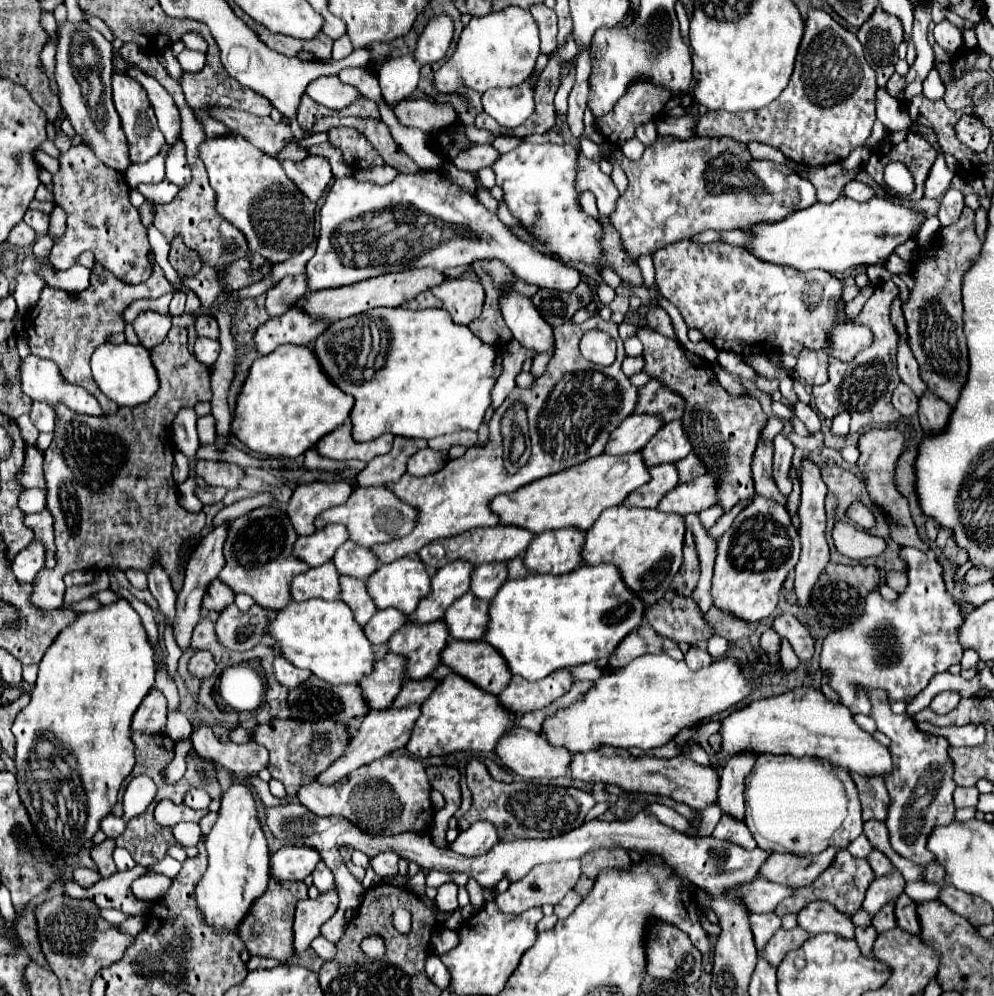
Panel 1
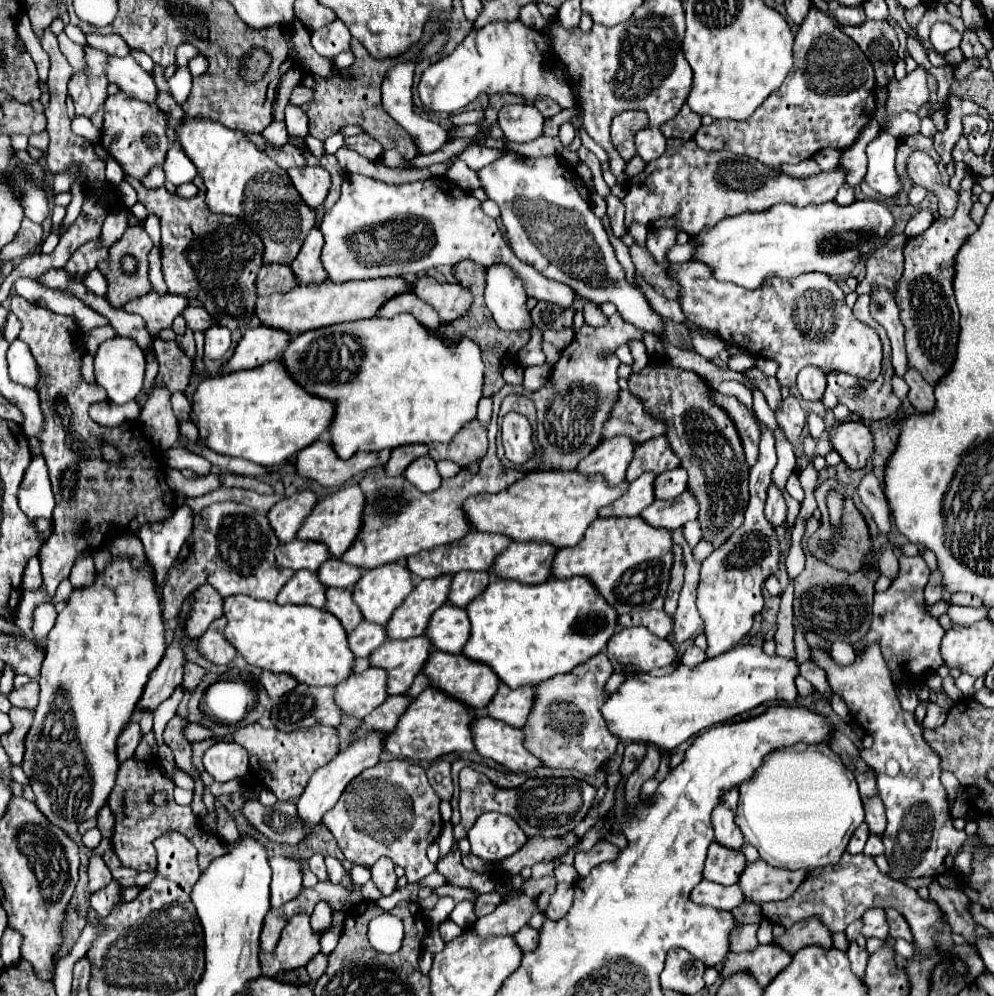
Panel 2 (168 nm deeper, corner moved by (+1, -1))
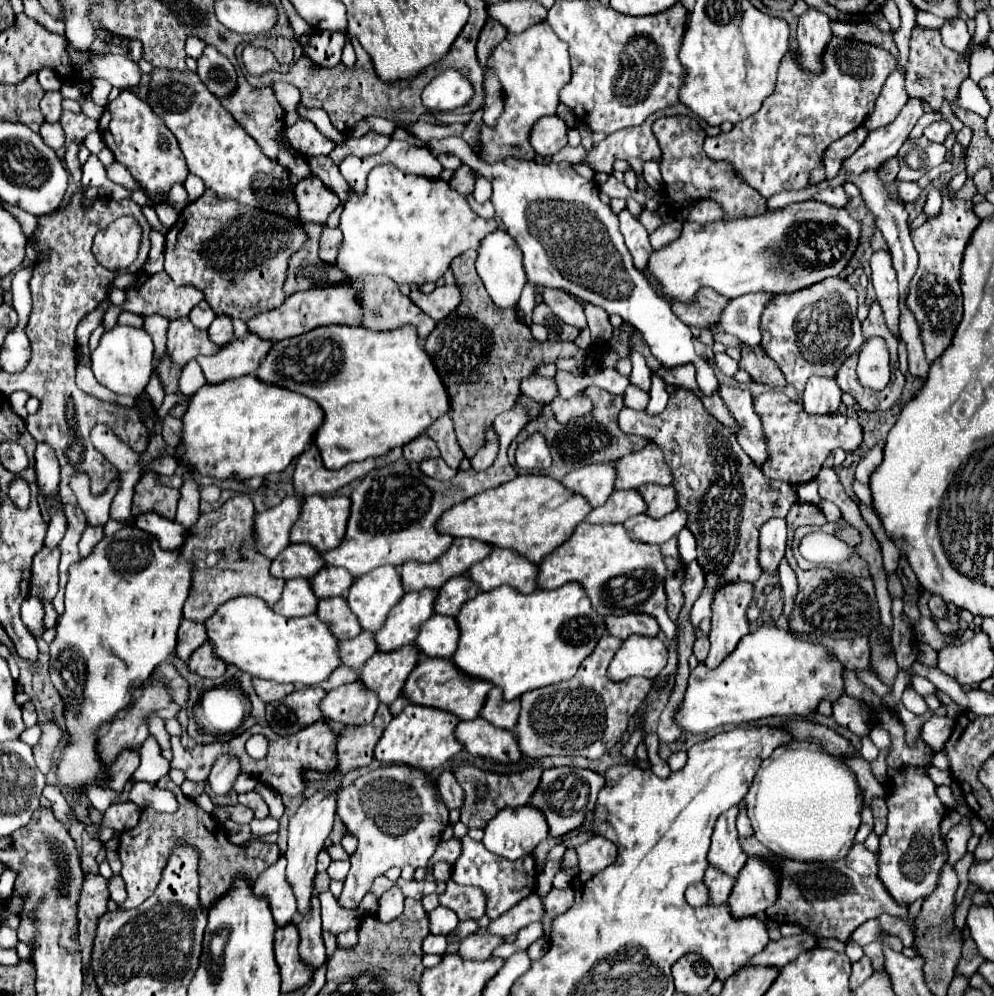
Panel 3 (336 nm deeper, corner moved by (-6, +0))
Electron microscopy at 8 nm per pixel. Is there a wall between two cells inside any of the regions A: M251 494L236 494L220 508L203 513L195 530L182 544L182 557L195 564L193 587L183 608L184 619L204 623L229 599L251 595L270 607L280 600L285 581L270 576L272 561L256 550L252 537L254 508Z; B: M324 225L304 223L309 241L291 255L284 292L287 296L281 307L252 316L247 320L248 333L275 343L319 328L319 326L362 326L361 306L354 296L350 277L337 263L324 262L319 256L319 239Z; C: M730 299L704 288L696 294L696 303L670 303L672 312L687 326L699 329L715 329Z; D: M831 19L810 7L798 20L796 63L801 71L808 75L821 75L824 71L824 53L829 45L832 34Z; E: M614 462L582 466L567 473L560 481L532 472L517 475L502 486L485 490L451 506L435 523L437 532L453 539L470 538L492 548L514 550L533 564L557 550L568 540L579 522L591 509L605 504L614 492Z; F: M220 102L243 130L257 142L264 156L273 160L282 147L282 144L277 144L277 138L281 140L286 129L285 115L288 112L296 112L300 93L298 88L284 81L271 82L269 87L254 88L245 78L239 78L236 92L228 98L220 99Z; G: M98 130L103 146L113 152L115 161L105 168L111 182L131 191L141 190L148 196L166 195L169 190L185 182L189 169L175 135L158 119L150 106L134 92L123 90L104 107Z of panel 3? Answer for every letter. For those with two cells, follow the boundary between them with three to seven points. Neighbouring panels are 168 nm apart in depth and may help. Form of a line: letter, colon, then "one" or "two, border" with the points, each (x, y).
A: one
B: two, border (349, 283), (345, 282), (328, 287), (312, 287), (307, 290), (295, 291), (287, 297)
C: one
D: one
E: two, border (560, 480), (569, 491), (579, 495), (591, 508)
F: two, border (269, 87), (272, 89), (276, 102), (286, 112)
G: two, border (115, 161), (119, 162), (128, 171), (133, 178), (133, 182), (140, 189)

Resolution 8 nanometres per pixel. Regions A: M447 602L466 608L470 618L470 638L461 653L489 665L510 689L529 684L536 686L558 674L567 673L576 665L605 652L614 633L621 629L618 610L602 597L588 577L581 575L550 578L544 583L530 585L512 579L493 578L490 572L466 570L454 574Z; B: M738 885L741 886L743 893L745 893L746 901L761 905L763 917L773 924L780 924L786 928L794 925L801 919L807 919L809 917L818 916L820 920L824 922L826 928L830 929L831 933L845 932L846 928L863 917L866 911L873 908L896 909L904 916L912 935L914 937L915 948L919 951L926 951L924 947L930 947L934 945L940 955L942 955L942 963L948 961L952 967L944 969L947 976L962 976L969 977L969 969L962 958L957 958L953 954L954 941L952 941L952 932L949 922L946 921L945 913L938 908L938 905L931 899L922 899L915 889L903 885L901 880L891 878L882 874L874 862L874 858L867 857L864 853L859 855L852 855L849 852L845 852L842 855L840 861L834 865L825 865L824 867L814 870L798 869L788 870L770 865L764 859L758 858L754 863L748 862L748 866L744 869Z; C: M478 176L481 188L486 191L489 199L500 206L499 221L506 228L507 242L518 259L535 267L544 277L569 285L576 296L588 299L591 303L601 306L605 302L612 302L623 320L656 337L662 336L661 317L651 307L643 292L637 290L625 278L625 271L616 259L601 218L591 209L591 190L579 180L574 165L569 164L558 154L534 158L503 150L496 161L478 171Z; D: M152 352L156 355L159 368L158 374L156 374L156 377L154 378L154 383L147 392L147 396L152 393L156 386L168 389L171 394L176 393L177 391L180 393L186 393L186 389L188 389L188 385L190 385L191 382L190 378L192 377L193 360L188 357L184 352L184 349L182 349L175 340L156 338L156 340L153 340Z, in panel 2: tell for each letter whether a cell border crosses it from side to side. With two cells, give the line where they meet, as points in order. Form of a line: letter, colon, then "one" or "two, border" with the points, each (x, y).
A: two, border (493, 578), (484, 590), (465, 607)
B: two, border (809, 870), (792, 894), (784, 899), (770, 900), (760, 904)
C: one
D: one

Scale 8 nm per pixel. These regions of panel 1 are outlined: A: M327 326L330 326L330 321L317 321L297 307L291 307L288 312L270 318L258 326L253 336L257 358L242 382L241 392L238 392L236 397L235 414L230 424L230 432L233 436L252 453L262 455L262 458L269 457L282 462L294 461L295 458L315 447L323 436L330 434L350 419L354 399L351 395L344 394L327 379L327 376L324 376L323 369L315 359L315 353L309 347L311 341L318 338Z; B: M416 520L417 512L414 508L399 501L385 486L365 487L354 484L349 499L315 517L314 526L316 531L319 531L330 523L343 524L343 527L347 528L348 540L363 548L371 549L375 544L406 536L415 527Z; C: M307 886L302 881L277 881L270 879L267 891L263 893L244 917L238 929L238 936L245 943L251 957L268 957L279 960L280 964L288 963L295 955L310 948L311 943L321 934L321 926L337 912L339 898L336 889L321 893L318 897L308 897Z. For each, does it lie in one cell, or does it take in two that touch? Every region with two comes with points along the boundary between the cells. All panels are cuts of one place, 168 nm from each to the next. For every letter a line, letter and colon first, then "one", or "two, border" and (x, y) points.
A: two, border (308, 346), (284, 343), (269, 353), (257, 355)
B: one
C: two, border (307, 898), (303, 898), (295, 906), (293, 913), (292, 948), (294, 955)

